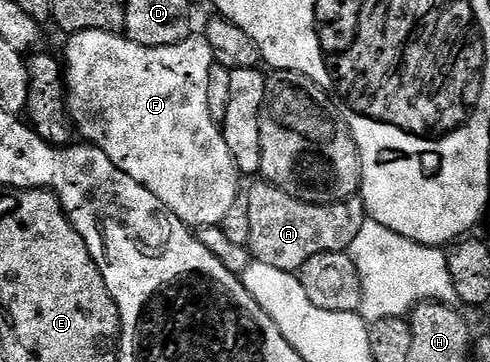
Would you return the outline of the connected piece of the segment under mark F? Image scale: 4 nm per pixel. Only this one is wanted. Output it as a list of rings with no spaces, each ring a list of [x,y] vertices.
[[[79,30],[76,34],[70,35],[66,39],[67,47],[61,53],[61,65],[65,71],[65,91],[67,93],[67,114],[71,118],[71,125],[77,131],[84,143],[96,146],[121,172],[133,176],[137,184],[149,188],[157,200],[170,214],[176,214],[186,226],[192,228],[202,228],[205,226],[217,226],[226,223],[227,213],[235,206],[235,201],[240,201],[239,181],[241,175],[237,164],[233,164],[233,156],[229,156],[229,144],[225,144],[220,123],[211,119],[209,112],[209,72],[215,67],[215,57],[213,48],[209,48],[206,37],[192,36],[181,40],[172,46],[162,46],[161,48],[149,48],[148,46],[138,46],[136,42],[131,42],[119,32],[110,30]]]

